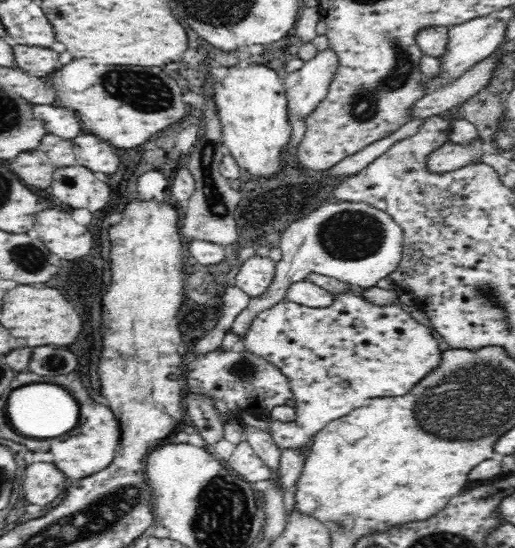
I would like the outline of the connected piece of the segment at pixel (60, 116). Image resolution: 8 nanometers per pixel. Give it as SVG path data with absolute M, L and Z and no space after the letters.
M35 104L34 116L43 122L47 133L55 134L63 139L73 139L81 135L81 123L77 121L75 113L63 107L53 105Z

